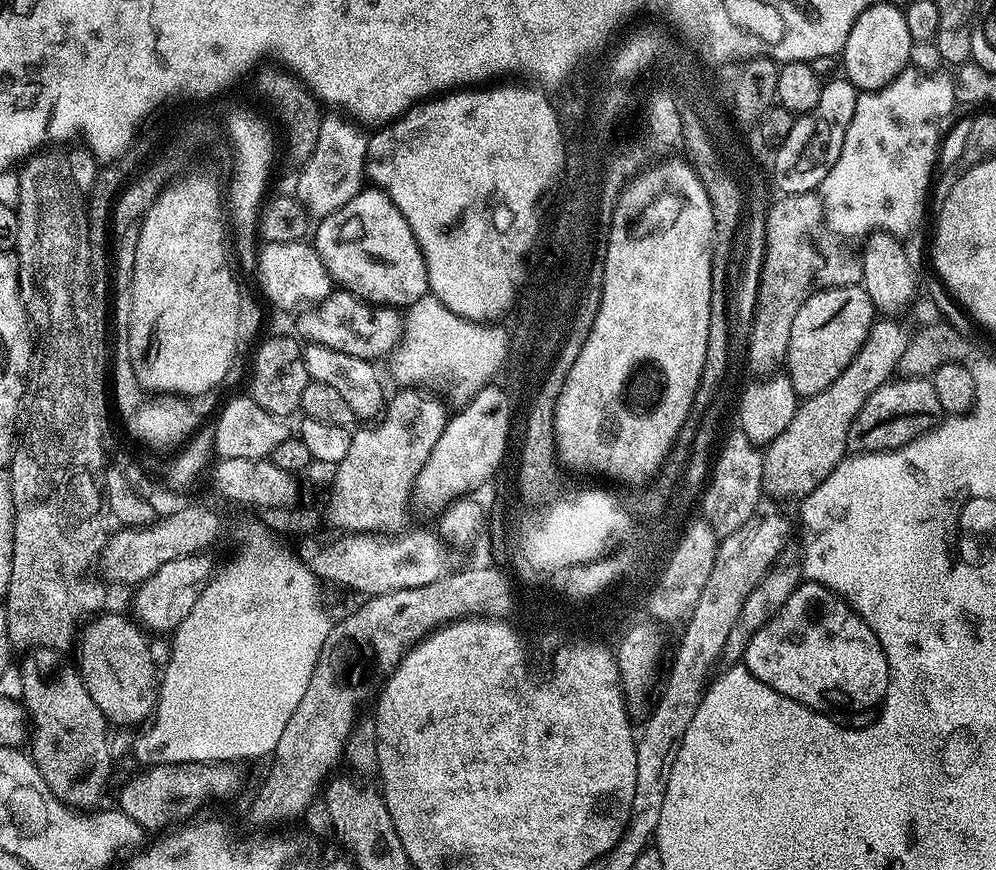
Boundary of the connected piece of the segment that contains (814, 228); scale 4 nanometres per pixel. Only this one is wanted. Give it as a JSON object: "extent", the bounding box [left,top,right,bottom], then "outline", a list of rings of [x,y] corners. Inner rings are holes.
{"extent":[746,192,862,374],"outline":[[[794,192],[779,197],[768,210],[765,218],[765,252],[761,264],[760,285],[757,288],[757,304],[754,306],[752,329],[746,347],[748,364],[756,374],[773,373],[785,363],[790,346],[790,326],[794,326],[794,314],[816,292],[824,288],[841,288],[862,281],[859,255],[847,248],[845,241],[830,231],[824,220],[824,203],[816,192]]]}

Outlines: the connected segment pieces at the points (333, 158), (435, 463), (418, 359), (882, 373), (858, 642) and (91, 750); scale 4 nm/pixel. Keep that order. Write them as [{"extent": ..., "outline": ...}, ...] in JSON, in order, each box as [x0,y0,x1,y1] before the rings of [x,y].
[{"extent":[296,115,369,218],"outline":[[[328,115],[321,119],[318,146],[314,146],[314,154],[303,161],[301,168],[304,169],[296,180],[296,199],[301,200],[304,207],[316,218],[334,214],[339,208],[346,206],[346,202],[350,202],[350,198],[354,198],[366,184],[369,137],[359,123],[345,119]]]},{"extent":[417,392,508,502],"outline":[[[480,392],[476,401],[464,406],[464,416],[449,415],[446,430],[442,430],[442,438],[438,438],[438,446],[434,446],[417,480],[419,491],[432,492],[430,500],[434,502],[447,502],[448,496],[462,495],[464,488],[479,486],[480,480],[496,469],[496,460],[501,460],[505,449],[504,420],[508,420],[508,404],[504,404],[504,395]]]},{"extent":[394,298,504,401],"outline":[[[425,298],[414,302],[404,316],[404,337],[394,353],[396,376],[404,386],[420,386],[423,380],[448,380],[453,376],[452,392],[457,401],[467,399],[467,389],[480,384],[480,379],[496,368],[504,352],[504,332],[496,322],[481,322],[477,328],[456,328],[456,320],[448,320],[451,310],[440,312],[441,300]]]},{"extent":[763,318,910,500],"outline":[[[896,318],[877,319],[872,325],[870,334],[866,334],[866,342],[862,342],[858,354],[854,354],[850,366],[846,366],[846,370],[842,370],[842,374],[838,374],[838,378],[834,378],[834,382],[830,382],[826,390],[799,401],[799,408],[789,426],[763,449],[764,492],[767,495],[781,496],[784,500],[790,499],[791,496],[797,496],[797,498],[809,496],[849,455],[848,435],[858,410],[866,406],[874,390],[889,383],[897,375],[902,362],[902,354],[906,354],[910,332],[909,329],[904,329],[898,321],[899,319]]]},{"extent":[742,582,888,714],"outline":[[[811,582],[801,583],[794,594],[790,594],[780,613],[766,622],[766,626],[762,626],[754,638],[750,638],[750,646],[746,646],[742,664],[754,674],[754,678],[778,690],[778,694],[825,714],[831,713],[831,708],[844,708],[845,713],[875,709],[883,701],[888,689],[886,654],[874,630],[870,630],[863,618],[836,593]]]},{"extent":[20,646,114,809],"outline":[[[36,646],[23,656],[25,658],[20,666],[20,700],[31,728],[32,761],[38,766],[39,773],[56,798],[72,808],[91,809],[101,798],[114,765],[109,752],[110,724],[92,700],[77,665],[64,658],[61,651]]]}]

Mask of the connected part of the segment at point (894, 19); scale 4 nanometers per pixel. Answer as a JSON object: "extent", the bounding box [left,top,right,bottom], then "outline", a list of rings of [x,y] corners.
{"extent":[842,3,912,92],"outline":[[[869,3],[867,12],[862,13],[846,38],[842,53],[842,72],[860,92],[877,92],[884,88],[898,73],[909,67],[912,46],[910,30],[906,26],[904,8],[892,4]]]}

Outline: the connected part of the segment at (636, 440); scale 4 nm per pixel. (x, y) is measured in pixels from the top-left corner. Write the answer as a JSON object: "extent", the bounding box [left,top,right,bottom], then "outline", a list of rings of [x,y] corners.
{"extent":[553,158,716,484],"outline":[[[680,158],[677,164],[667,164],[660,160],[653,168],[645,167],[636,172],[621,188],[613,210],[612,220],[606,225],[606,241],[602,248],[604,281],[601,286],[601,304],[594,318],[594,324],[581,353],[575,359],[572,372],[566,374],[564,386],[557,400],[553,430],[556,437],[556,452],[559,459],[581,468],[584,472],[597,472],[612,482],[636,484],[655,477],[661,471],[660,463],[669,459],[672,444],[678,434],[679,427],[690,411],[695,391],[698,390],[702,375],[702,364],[706,355],[707,327],[710,326],[711,302],[714,299],[712,287],[712,242],[716,238],[714,230],[714,214],[710,206],[710,198],[692,169],[687,159]]]}

